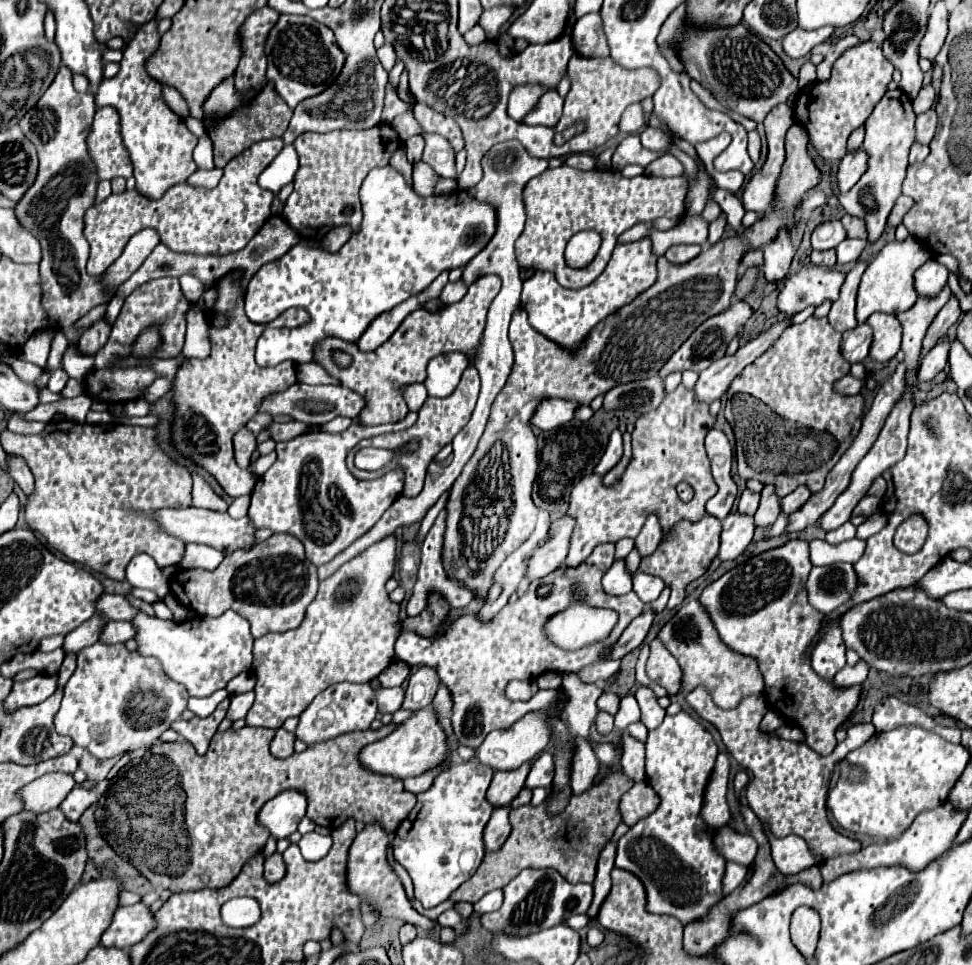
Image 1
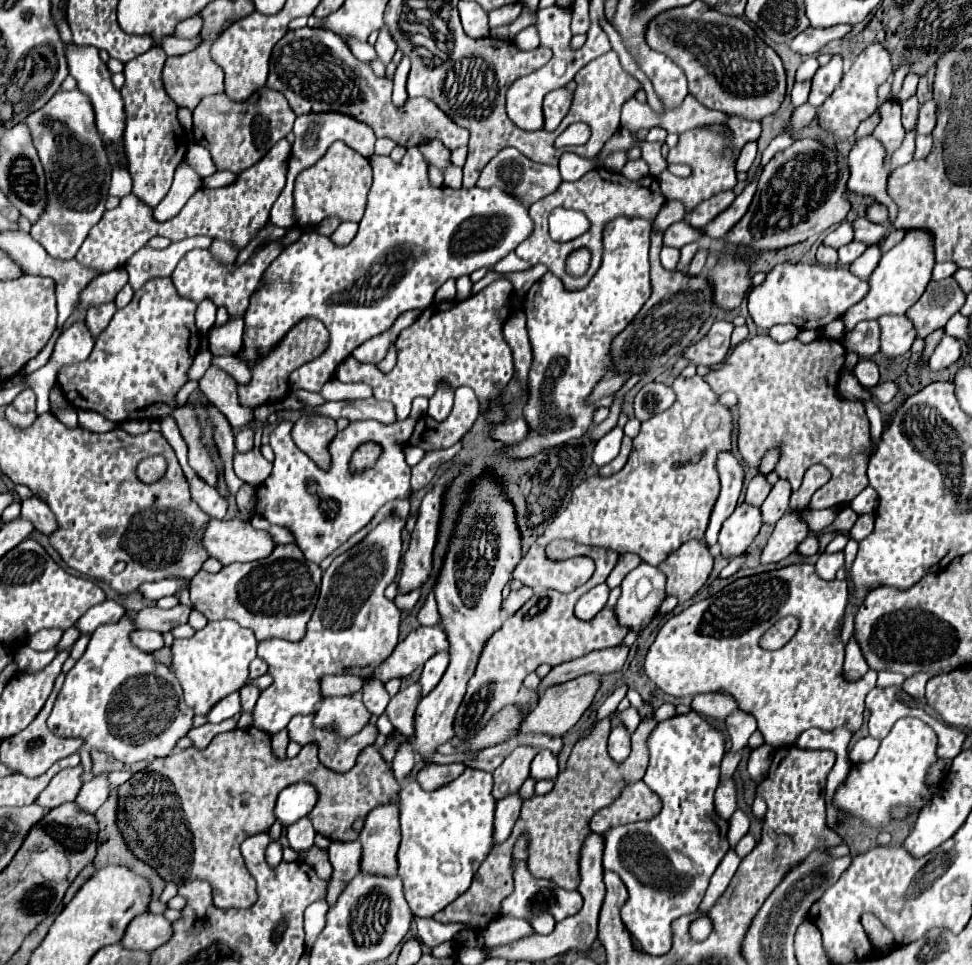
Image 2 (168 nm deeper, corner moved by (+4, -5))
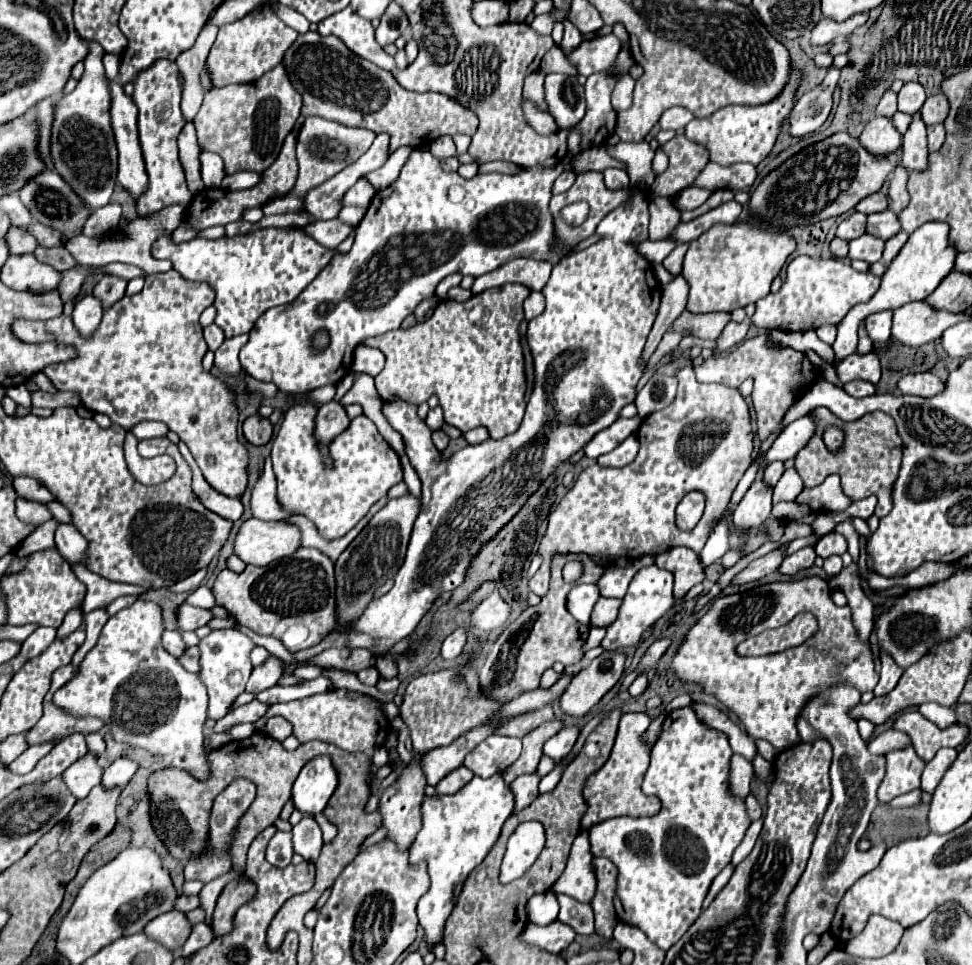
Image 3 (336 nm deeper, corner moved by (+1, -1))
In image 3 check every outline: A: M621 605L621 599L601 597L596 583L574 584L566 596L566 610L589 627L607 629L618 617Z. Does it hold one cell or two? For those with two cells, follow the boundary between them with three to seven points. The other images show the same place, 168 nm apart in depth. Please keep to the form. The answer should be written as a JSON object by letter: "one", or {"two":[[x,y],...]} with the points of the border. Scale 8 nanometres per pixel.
{"A":{"two":[[601,597],[593,605],[588,621],[589,624]]}}

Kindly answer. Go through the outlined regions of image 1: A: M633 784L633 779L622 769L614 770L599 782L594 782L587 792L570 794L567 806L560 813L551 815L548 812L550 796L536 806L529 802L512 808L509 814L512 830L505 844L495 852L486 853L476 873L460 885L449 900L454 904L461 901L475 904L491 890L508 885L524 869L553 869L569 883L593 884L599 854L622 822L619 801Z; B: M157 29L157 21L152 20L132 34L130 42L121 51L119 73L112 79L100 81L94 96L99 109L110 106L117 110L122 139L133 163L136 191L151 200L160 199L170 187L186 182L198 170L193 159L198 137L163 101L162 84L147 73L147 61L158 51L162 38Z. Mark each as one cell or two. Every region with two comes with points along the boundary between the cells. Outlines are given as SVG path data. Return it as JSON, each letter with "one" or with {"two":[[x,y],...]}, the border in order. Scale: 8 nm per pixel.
{"A":"one","B":"one"}

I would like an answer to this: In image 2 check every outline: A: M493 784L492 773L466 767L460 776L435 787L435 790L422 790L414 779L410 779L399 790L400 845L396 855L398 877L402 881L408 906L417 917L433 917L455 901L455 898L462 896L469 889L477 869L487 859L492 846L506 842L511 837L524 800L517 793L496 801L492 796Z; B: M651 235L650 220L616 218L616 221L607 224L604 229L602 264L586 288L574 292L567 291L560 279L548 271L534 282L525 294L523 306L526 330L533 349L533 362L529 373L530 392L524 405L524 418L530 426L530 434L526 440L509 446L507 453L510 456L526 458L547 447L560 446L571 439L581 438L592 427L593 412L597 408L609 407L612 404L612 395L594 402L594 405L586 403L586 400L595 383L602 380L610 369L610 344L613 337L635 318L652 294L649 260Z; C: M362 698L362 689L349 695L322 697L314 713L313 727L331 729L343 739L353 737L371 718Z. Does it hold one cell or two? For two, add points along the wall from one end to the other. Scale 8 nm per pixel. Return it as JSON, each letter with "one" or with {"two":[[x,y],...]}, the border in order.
{"A":{"two":[[496,801],[491,834],[494,844]]},"B":"one","C":"one"}

